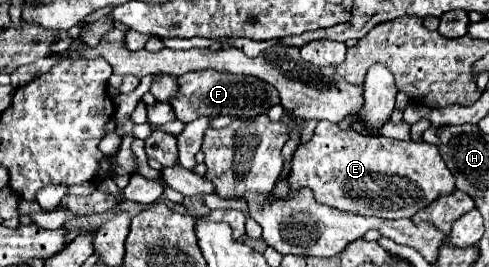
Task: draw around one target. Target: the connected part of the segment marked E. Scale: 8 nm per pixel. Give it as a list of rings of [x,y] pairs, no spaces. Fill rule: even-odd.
[[[323,120],[317,124],[313,138],[297,148],[287,184],[291,190],[309,186],[319,204],[343,212],[397,220],[411,218],[437,200],[437,196],[453,192],[455,176],[445,166],[437,146],[383,136],[361,136],[355,130],[341,130],[337,124]]]

